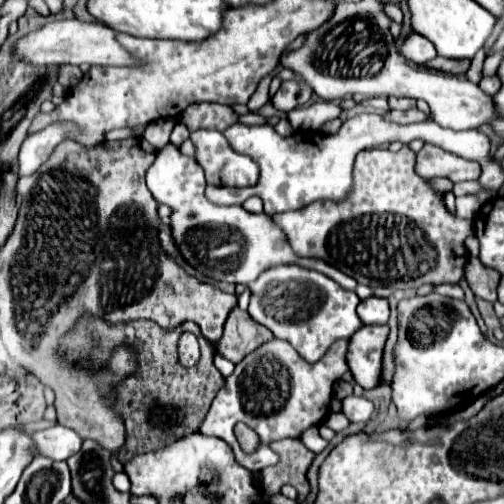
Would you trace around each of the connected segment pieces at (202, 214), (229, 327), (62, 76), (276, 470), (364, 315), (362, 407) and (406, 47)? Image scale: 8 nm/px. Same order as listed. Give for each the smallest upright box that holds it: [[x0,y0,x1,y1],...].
[[146,143,356,289],[218,307,274,363],[58,65,83,90],[262,441,316,503],[358,297,390,325],[342,395,374,423],[402,33,436,65]]

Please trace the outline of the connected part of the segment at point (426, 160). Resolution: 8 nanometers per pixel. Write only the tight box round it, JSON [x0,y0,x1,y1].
[416,145,448,179]

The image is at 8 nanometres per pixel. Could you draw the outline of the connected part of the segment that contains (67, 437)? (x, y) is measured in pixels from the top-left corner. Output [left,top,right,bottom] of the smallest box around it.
[34,425,82,461]

